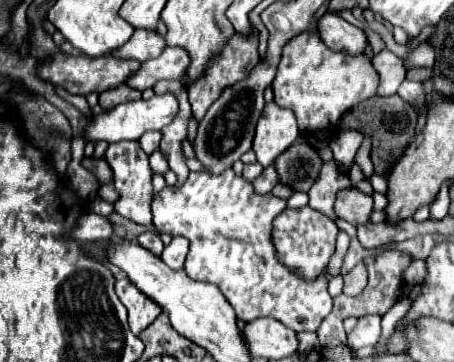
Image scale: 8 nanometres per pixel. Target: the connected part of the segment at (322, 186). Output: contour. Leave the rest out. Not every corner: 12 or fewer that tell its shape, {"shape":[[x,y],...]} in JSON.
{"shape":[[335,161],[321,167],[309,189],[309,205],[337,219],[339,189],[351,187]]}

